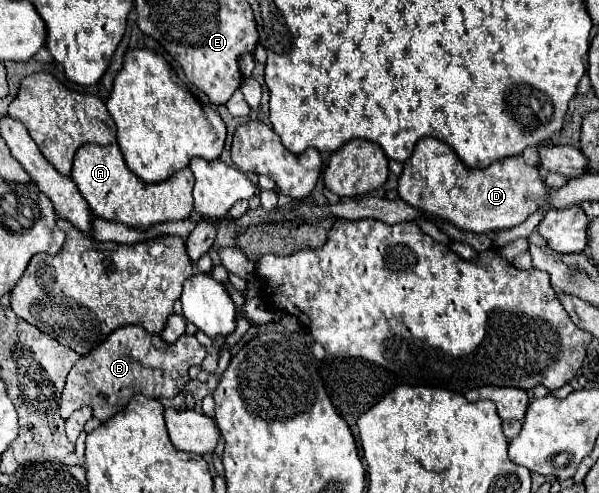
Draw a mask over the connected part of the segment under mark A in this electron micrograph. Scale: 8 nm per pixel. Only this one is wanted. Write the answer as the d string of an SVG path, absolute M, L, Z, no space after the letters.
M83 145L75 153L71 179L79 187L79 193L89 203L91 211L97 217L103 217L107 221L119 221L129 227L141 227L147 229L155 223L165 221L181 221L187 219L193 211L193 173L185 167L169 177L169 181L145 185L135 173L127 169L123 163L123 155L119 151L119 145Z

